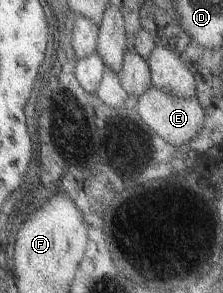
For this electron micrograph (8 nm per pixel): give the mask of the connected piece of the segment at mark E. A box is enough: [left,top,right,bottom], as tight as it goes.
[134,86,203,148]

